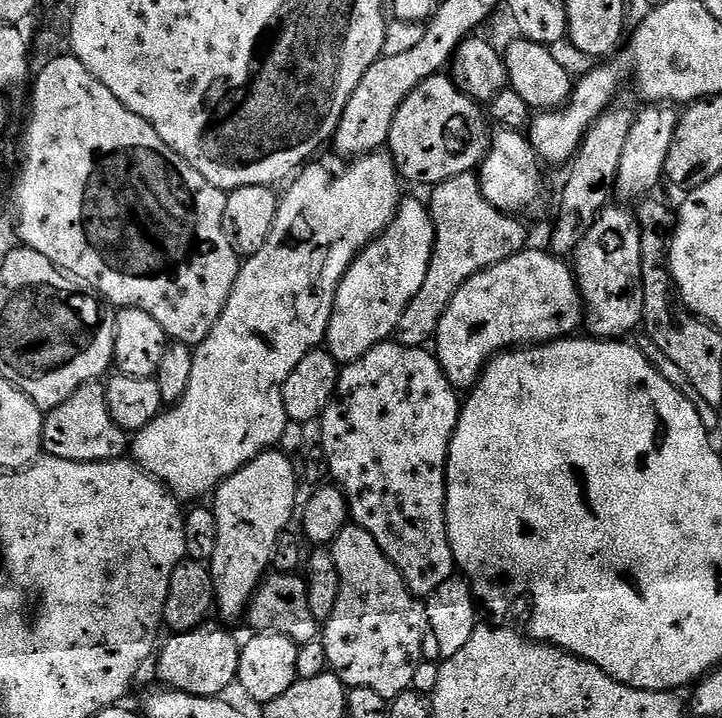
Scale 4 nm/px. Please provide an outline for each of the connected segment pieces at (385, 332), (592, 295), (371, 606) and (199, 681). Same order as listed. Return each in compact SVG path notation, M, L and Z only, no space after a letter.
M401 199L392 220L361 250L336 291L326 348L341 365L362 358L395 333L410 298L414 298L414 294L422 290L422 282L426 282L435 241L434 222L427 203L423 199Z
M609 206L604 208L596 220L586 230L586 238L574 253L574 271L576 282L580 286L580 295L584 298L586 309L586 328L596 338L624 338L627 332L641 327L643 318L643 280L642 280L642 238L637 213L624 208Z
M350 522L338 534L338 538L332 541L330 551L334 558L334 566L338 566L338 578L340 579L340 589L338 590L338 602L334 602L334 614L330 614L330 618L323 625L322 639L324 649L326 650L326 658L328 659L328 667L336 673L337 678L344 683L345 688L369 688L378 694L382 694L390 702L398 694L409 691L414 682L414 670L426 656L426 641L428 640L428 609L425 601L421 597L415 596L408 588L404 575L392 565L386 558L386 554L382 554L382 550L378 546L378 542L365 528L361 528L359 524Z
M212 623L199 624L188 632L177 632L169 635L168 641L163 641L154 660L156 672L164 683L161 685L167 686L171 691L185 692L191 696L220 698L231 684L237 683L241 641L236 641L226 629L219 628L224 626Z

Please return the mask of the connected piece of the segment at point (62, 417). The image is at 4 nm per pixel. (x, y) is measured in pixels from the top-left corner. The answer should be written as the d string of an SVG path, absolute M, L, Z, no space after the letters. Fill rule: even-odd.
M100 382L84 384L44 417L43 451L63 460L94 462L115 460L125 455L130 444L129 433L123 432L114 422L108 409L108 394Z

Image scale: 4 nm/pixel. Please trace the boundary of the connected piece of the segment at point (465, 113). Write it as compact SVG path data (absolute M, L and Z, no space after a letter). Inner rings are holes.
M451 75L426 78L398 106L390 126L387 151L405 181L435 186L458 174L475 173L488 153L490 120L485 109L467 96Z

